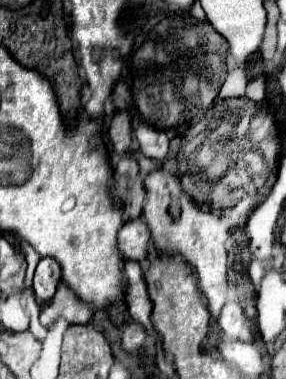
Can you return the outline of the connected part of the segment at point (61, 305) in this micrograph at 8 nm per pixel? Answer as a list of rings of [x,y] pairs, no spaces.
[[[57,285],[55,297],[47,303],[47,307],[41,311],[41,323],[49,327],[57,319],[65,321],[91,321],[93,309],[85,307],[85,303],[79,303],[79,299],[67,289]]]

